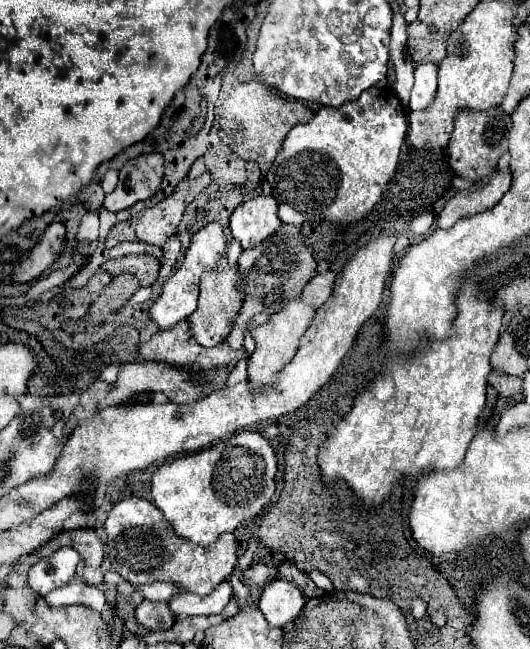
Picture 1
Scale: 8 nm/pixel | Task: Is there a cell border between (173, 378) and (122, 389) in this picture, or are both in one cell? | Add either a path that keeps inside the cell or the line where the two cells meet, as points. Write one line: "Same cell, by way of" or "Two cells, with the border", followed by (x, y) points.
Same cell, by way of (147, 380)

